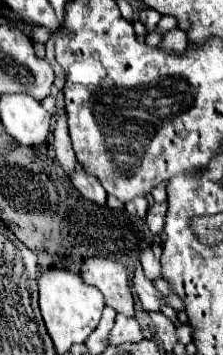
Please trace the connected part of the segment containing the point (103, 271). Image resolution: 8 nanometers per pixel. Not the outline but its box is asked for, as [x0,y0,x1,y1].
[82,258,136,316]

